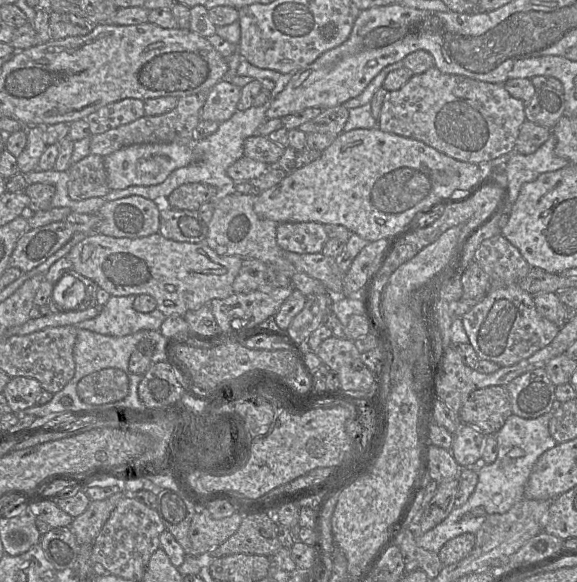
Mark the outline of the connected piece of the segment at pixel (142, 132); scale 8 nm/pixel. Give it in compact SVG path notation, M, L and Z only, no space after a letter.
M209 91L184 96L178 99L176 107L161 115L143 117L126 125L108 130L102 134L92 135L90 153L106 157L109 154L135 144L148 143L177 143L192 147L195 141L195 128L200 121L201 110L205 104Z

